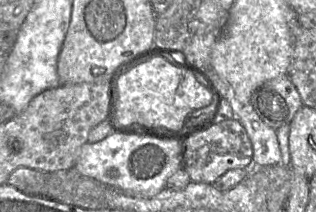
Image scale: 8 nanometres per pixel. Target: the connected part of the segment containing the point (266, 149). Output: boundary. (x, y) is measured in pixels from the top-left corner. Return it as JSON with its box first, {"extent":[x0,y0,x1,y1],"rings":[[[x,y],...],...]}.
{"extent":[238,104,283,166],"rings":[[[252,104],[241,108],[238,121],[245,128],[253,148],[253,166],[283,164],[276,130],[265,124],[255,112]]]}

